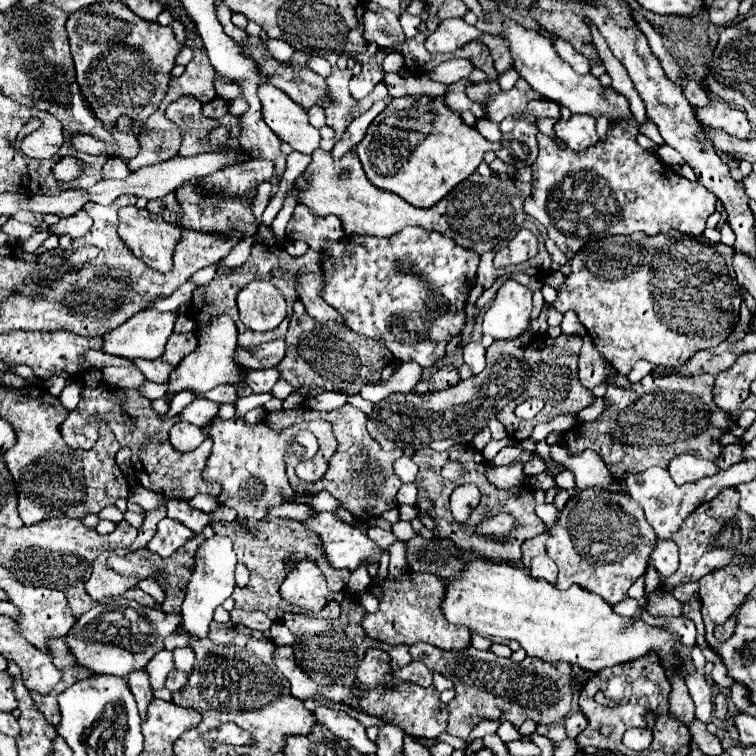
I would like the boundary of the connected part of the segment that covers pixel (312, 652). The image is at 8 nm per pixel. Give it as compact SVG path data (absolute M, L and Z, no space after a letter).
M344 601L342 605L342 619L310 619L302 613L286 613L284 615L284 625L294 633L294 657L296 663L308 673L318 685L352 685L352 677L356 675L356 665L364 659L364 653L372 647L384 649L390 655L390 665L392 671L408 665L412 661L408 647L390 647L388 643L376 643L372 641L360 627L360 619L364 615L364 607L346 607L352 601Z

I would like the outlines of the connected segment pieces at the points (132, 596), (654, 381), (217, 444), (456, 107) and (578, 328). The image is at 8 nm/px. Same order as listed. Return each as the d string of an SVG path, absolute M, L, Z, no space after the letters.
M137 586L133 587L132 591L130 591L130 593L126 593L126 595L123 595L123 597L129 600L134 600L144 607L151 608L154 605L154 600L152 597L144 593L144 591Z
M612 373L606 377L610 409L592 423L580 423L560 437L560 445L578 455L584 449L596 451L614 479L624 479L628 473L640 473L648 467L668 467L674 455L690 453L700 459L714 461L720 455L718 437L728 425L728 415L712 401L714 375L698 375L694 379L666 375L644 377L630 389L620 389L612 383Z
M214 417L210 425L206 425L204 429L214 445L208 463L202 471L202 479L206 483L218 481L222 485L220 499L224 505L238 511L236 521L240 525L254 529L254 525L266 515L268 507L282 505L286 497L296 495L286 477L284 453L288 447L294 447L296 453L302 453L302 447L293 444L294 435L300 429L298 425L290 426L280 432L272 431L264 423L248 425L244 419L224 421L220 417Z
M474 69L472 75L468 75L468 77L451 84L443 95L445 104L450 109L458 112L470 110L477 119L482 119L484 117L484 107L480 103L471 101L465 94L467 85L478 83L482 79L488 79L488 75L482 73L480 69Z
M568 311L564 313L564 319L560 323L562 327L562 333L576 333L576 335L586 335L586 327L578 321L576 313L574 311Z

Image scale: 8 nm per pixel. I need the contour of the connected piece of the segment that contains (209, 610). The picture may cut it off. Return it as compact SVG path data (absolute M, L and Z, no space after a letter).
M214 535L210 539L206 539L194 553L194 571L186 585L186 597L182 603L182 619L184 619L182 627L190 635L194 635L198 639L208 635L208 625L212 621L214 609L218 605L222 605L236 587L234 567L236 567L236 553L234 553L232 541L228 541L228 537Z

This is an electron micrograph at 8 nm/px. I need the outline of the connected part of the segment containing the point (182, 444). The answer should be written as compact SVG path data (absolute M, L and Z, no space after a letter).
M180 421L170 429L170 443L176 451L194 451L204 439L204 431L188 421Z

